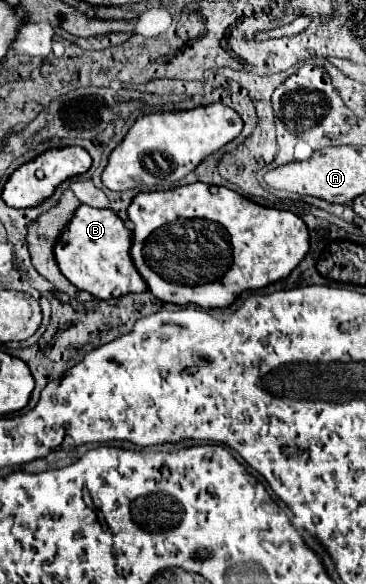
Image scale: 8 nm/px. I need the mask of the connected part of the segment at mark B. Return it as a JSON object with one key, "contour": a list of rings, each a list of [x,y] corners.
{"contour":[[[79,205],[59,235],[53,253],[59,271],[81,291],[91,293],[95,299],[113,299],[125,293],[141,293],[147,289],[143,277],[131,263],[131,237],[133,233],[111,209],[95,209]]]}

